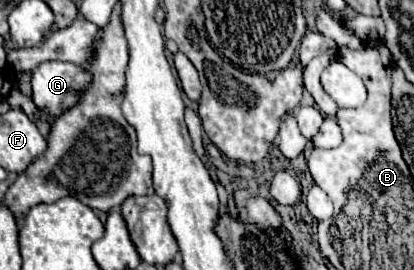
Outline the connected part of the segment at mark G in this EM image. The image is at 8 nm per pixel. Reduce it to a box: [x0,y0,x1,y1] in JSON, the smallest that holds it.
[32,61,92,117]

